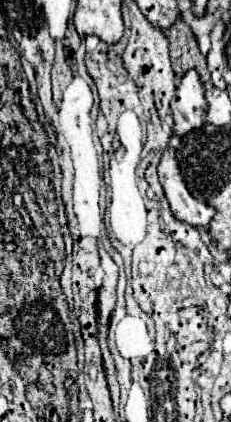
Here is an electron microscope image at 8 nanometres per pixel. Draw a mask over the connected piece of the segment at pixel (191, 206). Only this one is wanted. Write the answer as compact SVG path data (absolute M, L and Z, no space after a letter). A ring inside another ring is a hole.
M169 149L161 157L161 163L157 169L159 169L159 181L165 189L165 197L171 205L173 217L191 227L197 227L197 229L207 227L215 215L215 209L211 209L211 205L201 203L195 197L191 197L191 193L187 191L185 181L181 177L173 149Z

